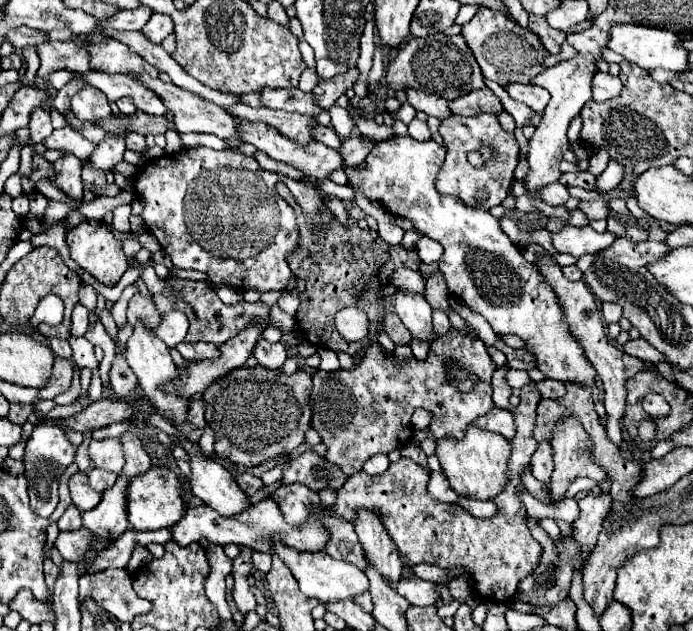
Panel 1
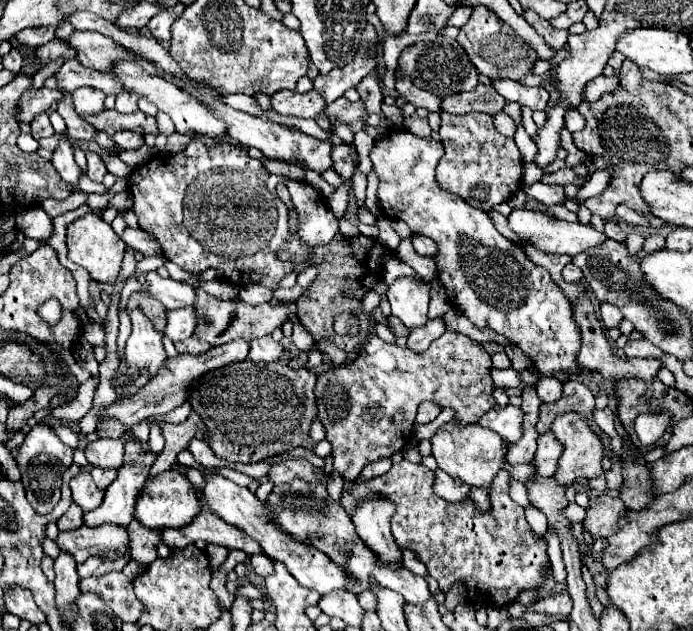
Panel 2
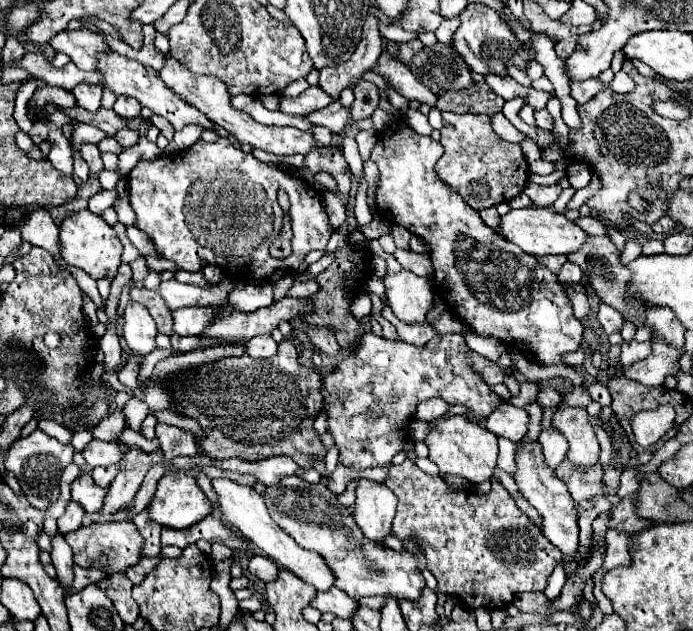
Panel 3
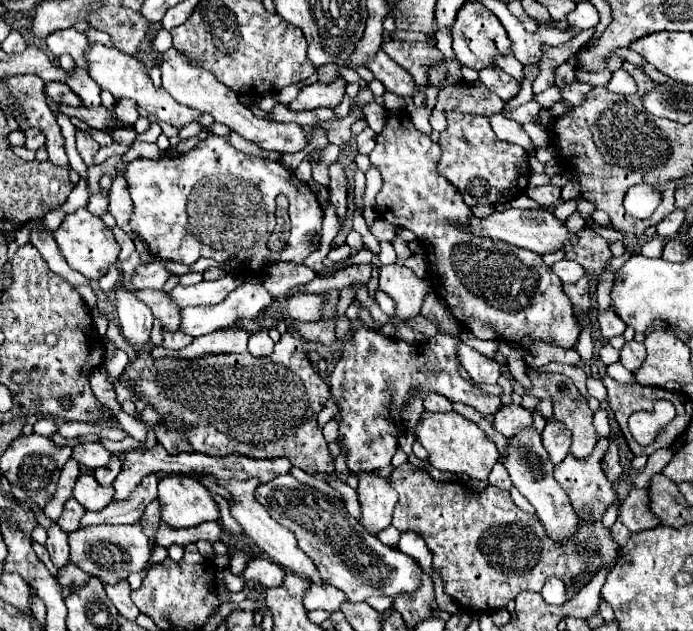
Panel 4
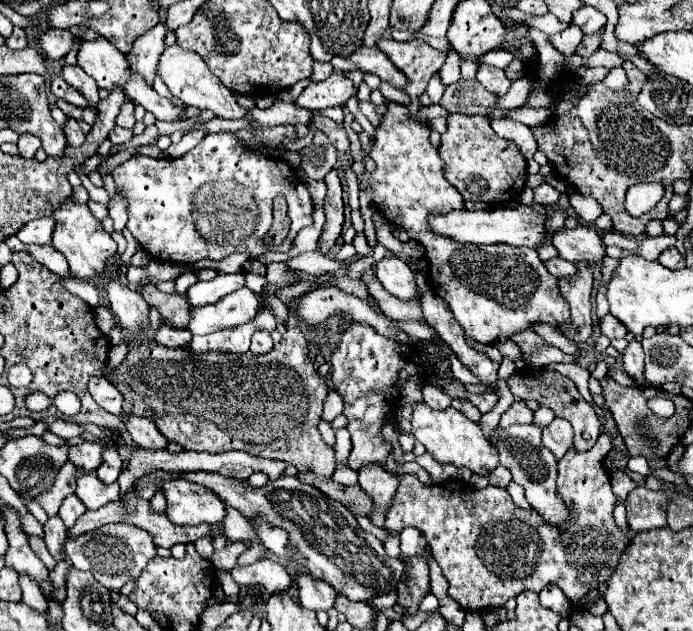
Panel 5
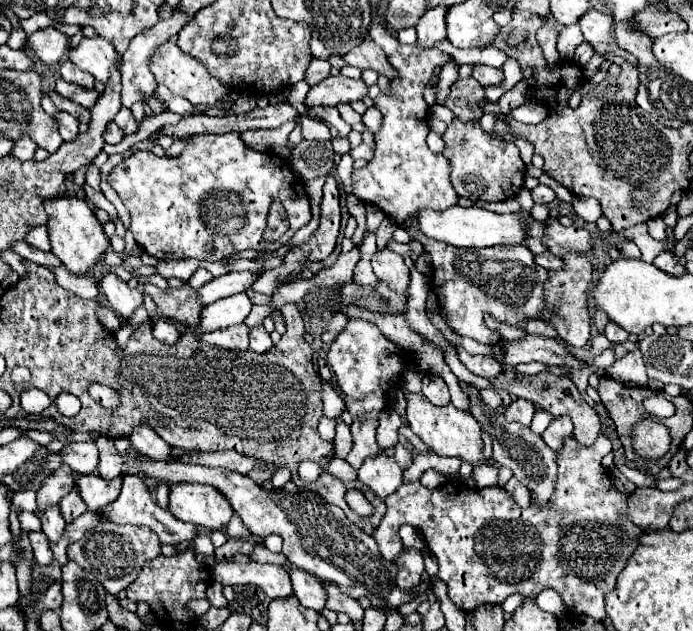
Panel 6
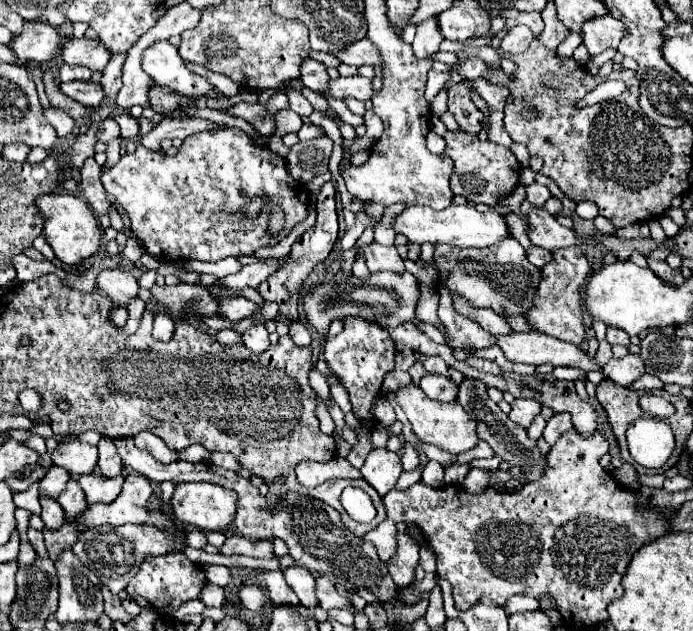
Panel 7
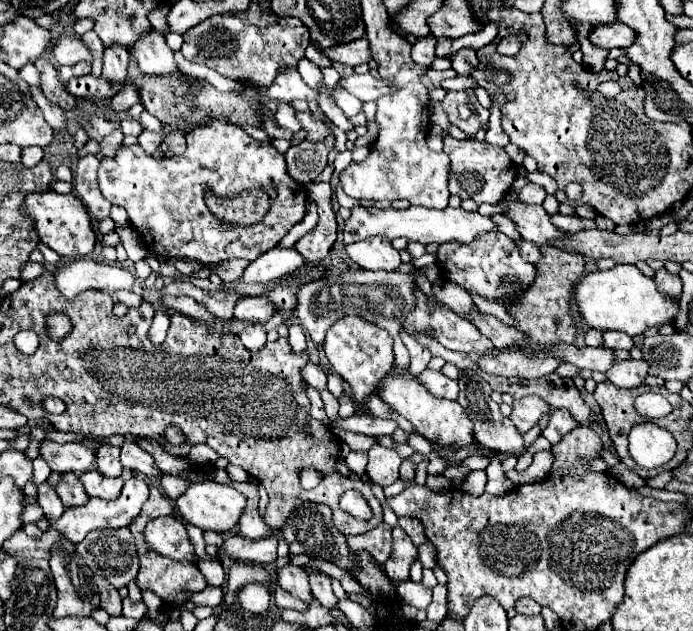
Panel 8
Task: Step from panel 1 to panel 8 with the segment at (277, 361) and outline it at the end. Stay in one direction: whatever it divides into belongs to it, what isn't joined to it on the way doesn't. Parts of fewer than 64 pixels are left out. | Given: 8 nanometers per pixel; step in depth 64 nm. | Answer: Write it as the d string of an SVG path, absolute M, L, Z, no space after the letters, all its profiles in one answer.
M246 324L238 336L240 336L242 344L252 352L260 350L266 344L266 330L262 324Z

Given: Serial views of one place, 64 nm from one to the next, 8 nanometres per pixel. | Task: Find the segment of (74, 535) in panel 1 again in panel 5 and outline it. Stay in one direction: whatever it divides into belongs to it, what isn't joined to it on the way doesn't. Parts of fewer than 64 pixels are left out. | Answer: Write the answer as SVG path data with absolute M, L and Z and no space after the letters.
M104 524L98 530L68 538L64 550L74 568L92 572L94 578L108 590L120 590L126 582L138 578L144 566L156 556L156 544L152 540L152 534L128 524Z

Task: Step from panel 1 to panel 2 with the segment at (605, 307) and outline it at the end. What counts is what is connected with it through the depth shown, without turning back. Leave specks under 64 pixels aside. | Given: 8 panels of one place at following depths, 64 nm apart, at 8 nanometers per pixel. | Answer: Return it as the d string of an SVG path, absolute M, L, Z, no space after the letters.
M602 304L600 306L600 320L602 320L604 328L610 330L610 328L618 328L620 326L622 316L620 316L620 310L614 308L612 304Z

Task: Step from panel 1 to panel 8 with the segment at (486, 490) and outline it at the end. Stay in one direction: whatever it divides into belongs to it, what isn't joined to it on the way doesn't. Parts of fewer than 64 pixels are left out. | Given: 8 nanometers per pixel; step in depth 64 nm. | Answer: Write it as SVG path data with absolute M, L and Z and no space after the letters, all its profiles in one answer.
M392 368L392 372L388 372L378 388L376 388L376 394L380 396L382 402L386 402L392 410L396 410L398 414L402 414L404 418L408 418L416 430L428 438L428 440L434 440L442 446L456 446L456 448L462 448L462 446L468 446L474 442L474 436L472 436L472 422L468 420L464 408L454 402L454 400L444 400L444 398L436 398L432 396L420 382L416 376L404 376L406 370L400 370L400 368Z

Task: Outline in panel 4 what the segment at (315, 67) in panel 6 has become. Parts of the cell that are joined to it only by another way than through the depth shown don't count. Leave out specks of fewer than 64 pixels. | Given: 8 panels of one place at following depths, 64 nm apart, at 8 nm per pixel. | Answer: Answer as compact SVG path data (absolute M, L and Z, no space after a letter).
M326 64L326 66L320 66L320 68L316 68L316 74L318 74L318 78L320 78L320 82L332 82L334 78L338 78L340 74L338 74L338 66L336 64Z

